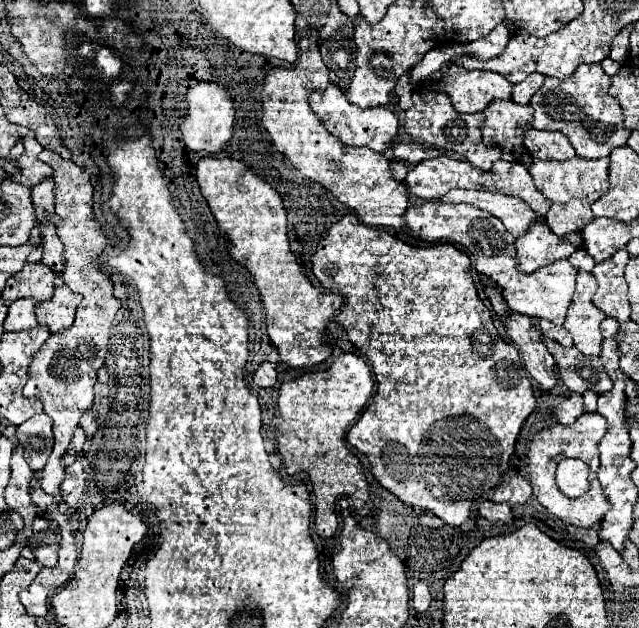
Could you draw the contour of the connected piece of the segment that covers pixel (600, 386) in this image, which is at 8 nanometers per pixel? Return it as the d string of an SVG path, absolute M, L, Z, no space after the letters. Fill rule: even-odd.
M545 336L541 340L547 346L547 350L553 354L559 368L559 376L569 390L579 392L579 394L583 394L585 390L593 390L597 394L611 390L613 382L605 374L599 356L585 356L575 348L571 350L561 348L557 342Z

